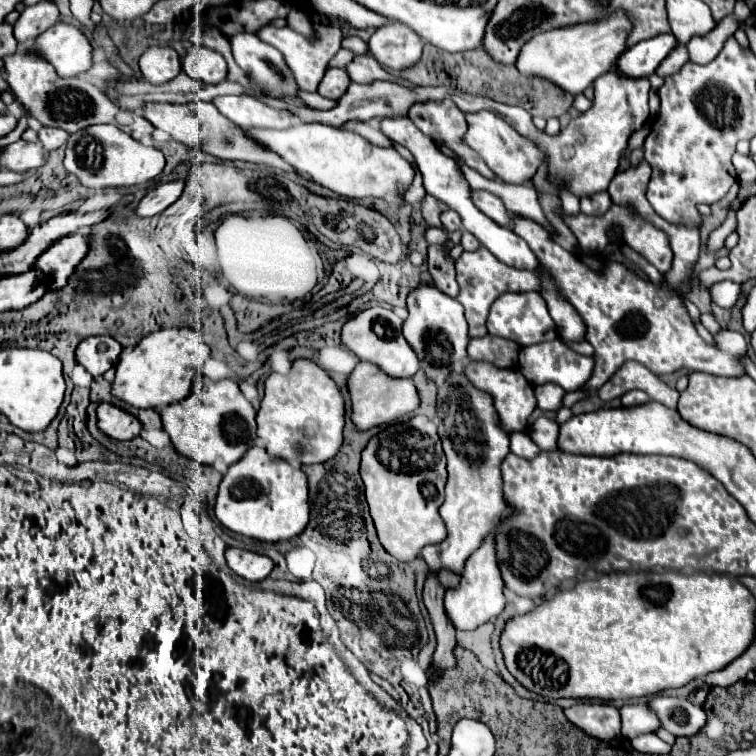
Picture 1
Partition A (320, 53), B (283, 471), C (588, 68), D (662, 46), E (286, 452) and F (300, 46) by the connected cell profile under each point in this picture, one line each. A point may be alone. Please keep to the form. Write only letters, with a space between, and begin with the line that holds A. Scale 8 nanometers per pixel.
A F
B
C
D
E

